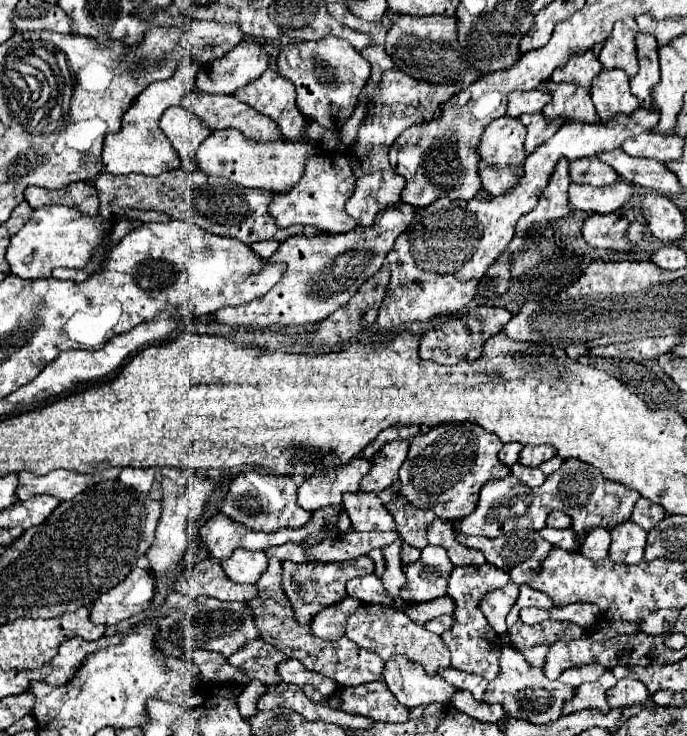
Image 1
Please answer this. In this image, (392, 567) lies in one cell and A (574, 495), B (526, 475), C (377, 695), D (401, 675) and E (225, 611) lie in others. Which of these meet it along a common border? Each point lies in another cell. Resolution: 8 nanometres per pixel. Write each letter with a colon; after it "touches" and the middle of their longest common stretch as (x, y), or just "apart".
A: apart
B: apart
C: apart
D: apart
E: apart

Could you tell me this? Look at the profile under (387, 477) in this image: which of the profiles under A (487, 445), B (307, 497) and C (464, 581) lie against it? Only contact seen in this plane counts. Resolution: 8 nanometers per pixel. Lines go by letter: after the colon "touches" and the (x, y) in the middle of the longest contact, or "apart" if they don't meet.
A: touches (403, 462)
B: touches (366, 474)
C: apart

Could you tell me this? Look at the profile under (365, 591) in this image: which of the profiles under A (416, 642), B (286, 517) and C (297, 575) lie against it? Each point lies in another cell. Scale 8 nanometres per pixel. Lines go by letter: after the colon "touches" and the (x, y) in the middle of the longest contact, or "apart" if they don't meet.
A: touches (380, 604)
B: apart
C: touches (354, 578)

